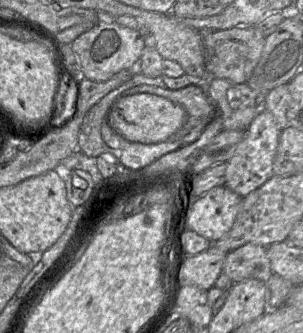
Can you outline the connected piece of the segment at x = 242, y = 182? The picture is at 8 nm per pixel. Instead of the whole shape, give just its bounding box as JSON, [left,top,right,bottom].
[225,109,281,197]

